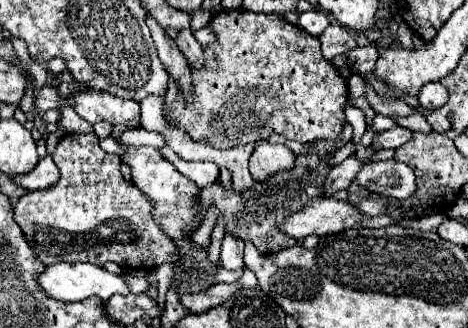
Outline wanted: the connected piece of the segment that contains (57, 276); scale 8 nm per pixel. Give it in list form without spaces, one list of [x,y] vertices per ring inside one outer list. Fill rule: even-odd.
[[[56,263],[46,267],[38,277],[36,277],[40,289],[56,301],[82,301],[88,297],[100,297],[102,301],[108,301],[112,295],[128,295],[128,285],[120,275],[108,273],[102,267],[96,267],[92,263]]]

